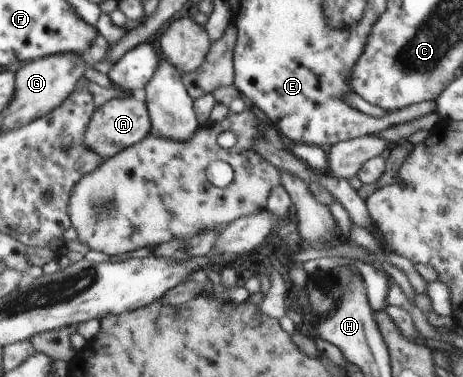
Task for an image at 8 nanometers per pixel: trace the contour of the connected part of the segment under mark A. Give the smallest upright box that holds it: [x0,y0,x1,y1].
[85,93,152,159]

